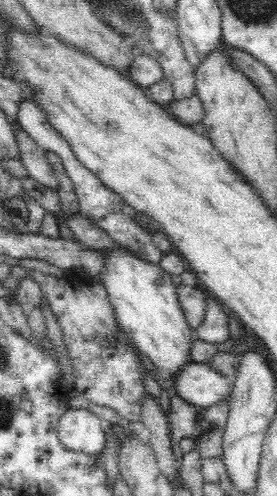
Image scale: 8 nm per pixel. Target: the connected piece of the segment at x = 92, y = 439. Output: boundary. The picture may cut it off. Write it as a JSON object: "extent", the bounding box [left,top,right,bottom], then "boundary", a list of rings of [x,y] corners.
{"extent":[57,408,106,457],"boundary":[[[68,408],[60,417],[57,430],[65,448],[96,457],[106,446],[104,426],[90,410]]]}

